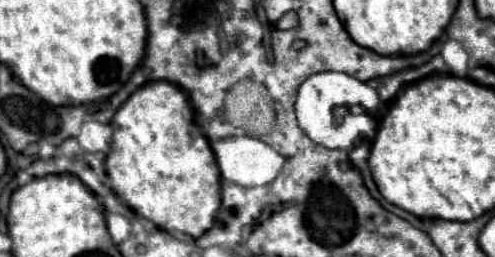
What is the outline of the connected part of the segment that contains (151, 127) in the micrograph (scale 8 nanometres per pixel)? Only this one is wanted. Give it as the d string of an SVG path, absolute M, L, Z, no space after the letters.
M165 80L135 90L111 120L113 142L105 166L113 192L161 230L203 236L221 204L221 176L209 140L195 126L185 94Z

